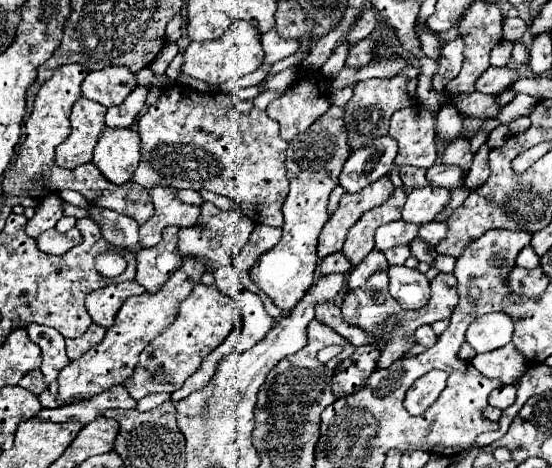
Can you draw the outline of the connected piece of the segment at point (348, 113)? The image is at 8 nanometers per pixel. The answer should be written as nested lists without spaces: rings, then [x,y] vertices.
[[[412,65],[404,67],[394,77],[380,77],[380,79],[368,79],[364,83],[358,83],[354,87],[352,99],[346,103],[346,109],[344,109],[344,121],[346,121],[346,131],[350,137],[352,149],[358,149],[358,145],[370,143],[374,137],[386,135],[392,113],[398,109],[416,105],[416,85],[418,85],[418,69],[414,69]]]

